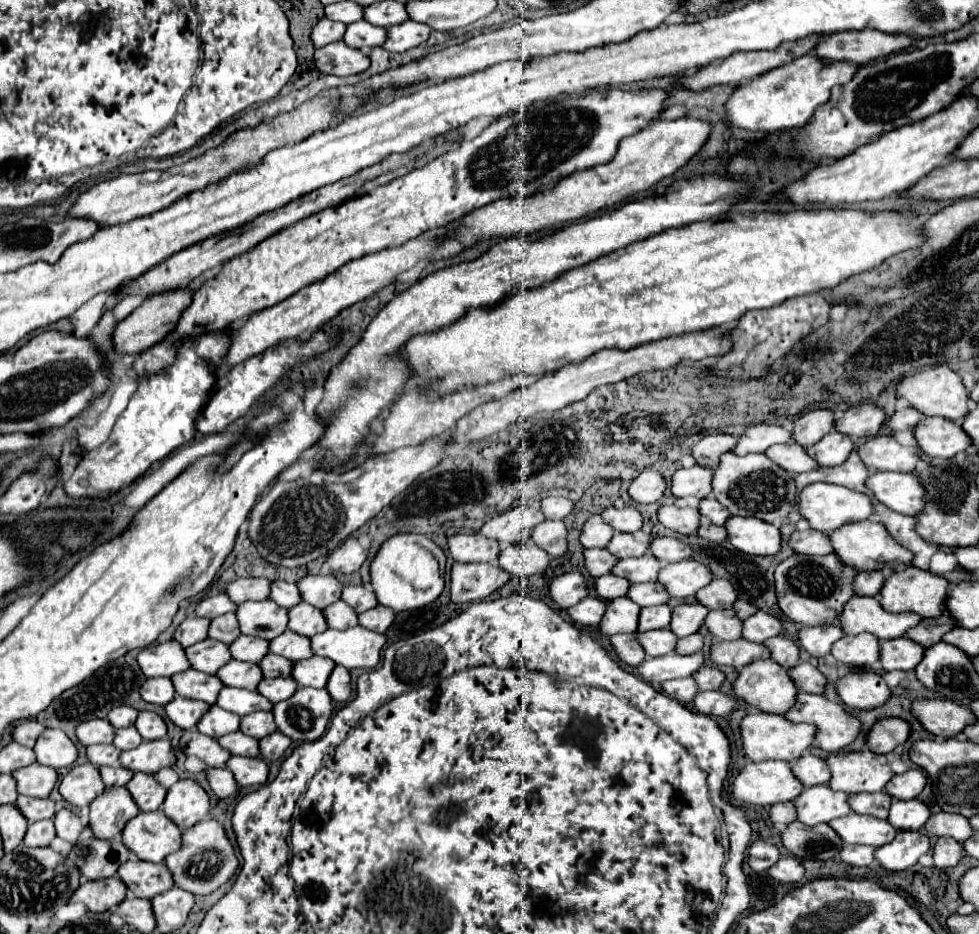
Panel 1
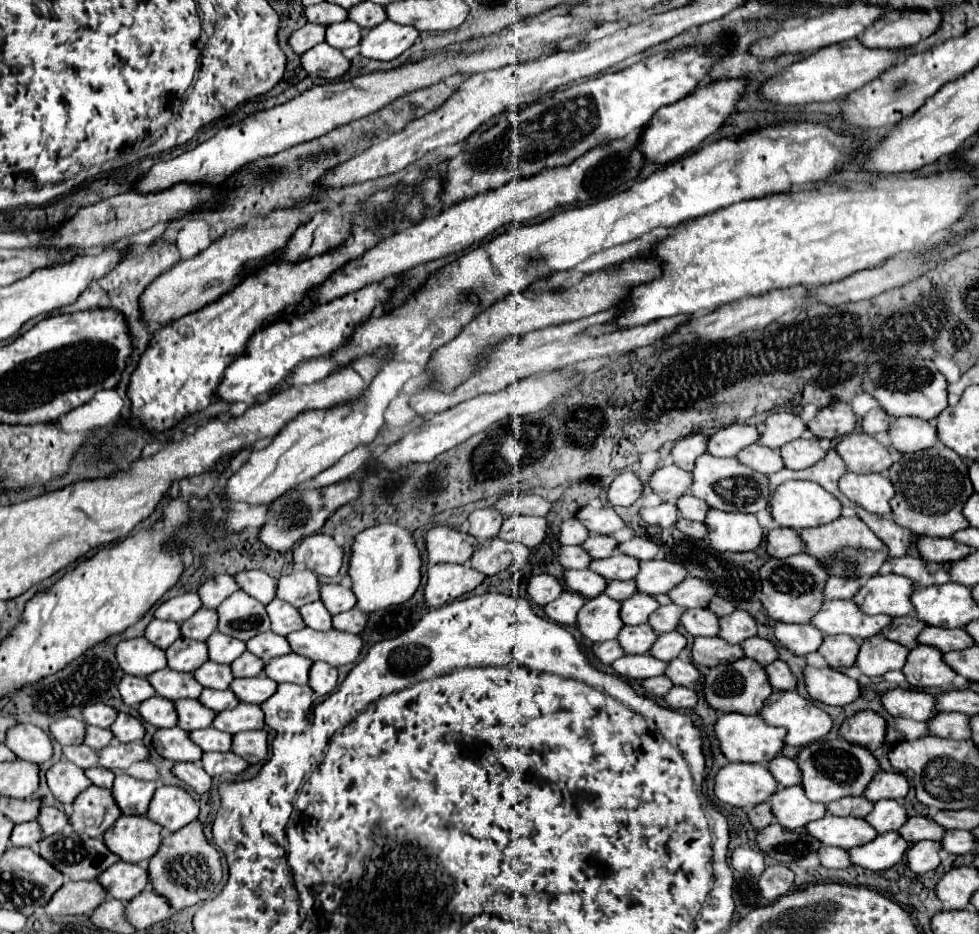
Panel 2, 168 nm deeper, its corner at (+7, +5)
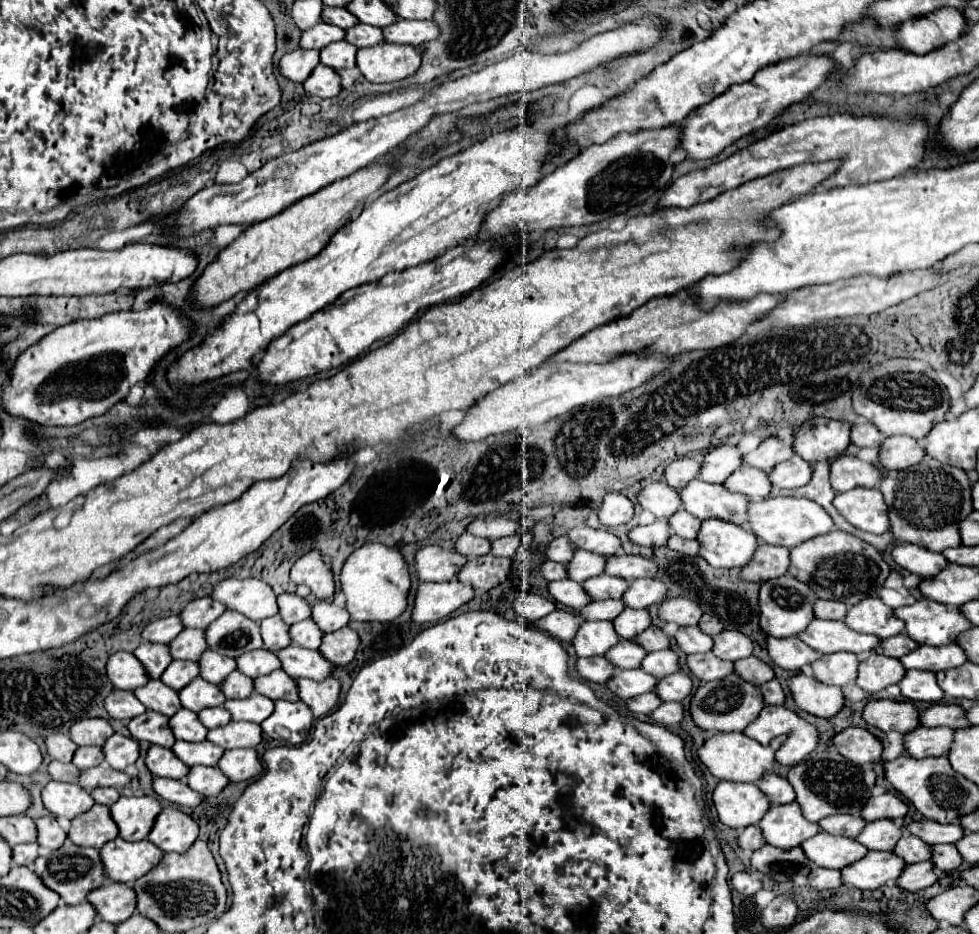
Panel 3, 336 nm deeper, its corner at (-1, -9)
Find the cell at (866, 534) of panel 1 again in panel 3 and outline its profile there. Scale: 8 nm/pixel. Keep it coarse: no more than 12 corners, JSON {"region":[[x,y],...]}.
{"region":[[832,530],[790,550],[788,574],[820,600],[854,606],[890,568]]}

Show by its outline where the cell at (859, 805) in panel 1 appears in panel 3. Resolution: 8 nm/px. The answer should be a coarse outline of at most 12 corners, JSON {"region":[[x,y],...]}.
{"region":[[860,816],[822,818],[822,832],[854,838],[862,832]]}

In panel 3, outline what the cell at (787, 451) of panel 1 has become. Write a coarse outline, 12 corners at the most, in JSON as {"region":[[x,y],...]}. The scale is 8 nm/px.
{"region":[[740,466],[724,482],[728,492],[750,500],[770,496],[770,480],[762,470]]}

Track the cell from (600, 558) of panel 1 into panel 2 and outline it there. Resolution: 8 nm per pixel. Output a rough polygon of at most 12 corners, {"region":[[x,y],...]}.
{"region":[[562,546],[564,568],[584,570],[592,556],[580,546]]}

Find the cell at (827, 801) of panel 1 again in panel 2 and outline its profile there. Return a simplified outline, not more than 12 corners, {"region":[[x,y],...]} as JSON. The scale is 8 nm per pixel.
{"region":[[802,786],[780,788],[770,798],[778,824],[788,830],[826,816]]}

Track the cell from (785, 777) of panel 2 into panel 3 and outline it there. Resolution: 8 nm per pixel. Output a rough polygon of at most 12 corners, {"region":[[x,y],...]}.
{"region":[[764,774],[758,788],[772,804],[794,802],[794,790],[784,778]]}

